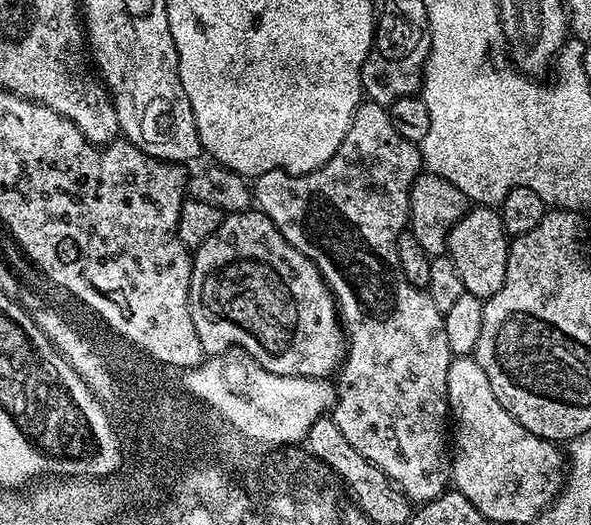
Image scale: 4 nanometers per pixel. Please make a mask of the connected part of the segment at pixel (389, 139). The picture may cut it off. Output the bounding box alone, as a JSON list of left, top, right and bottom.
[252,100,452,504]

